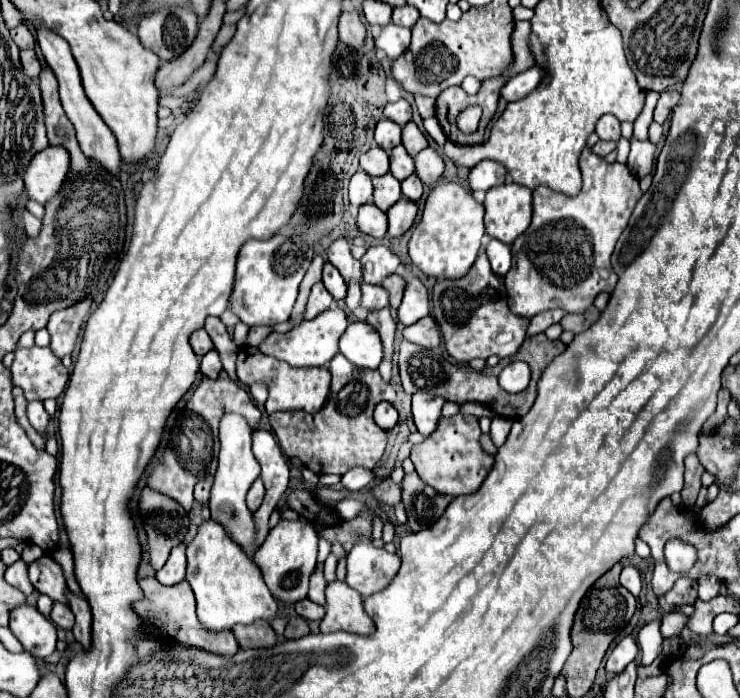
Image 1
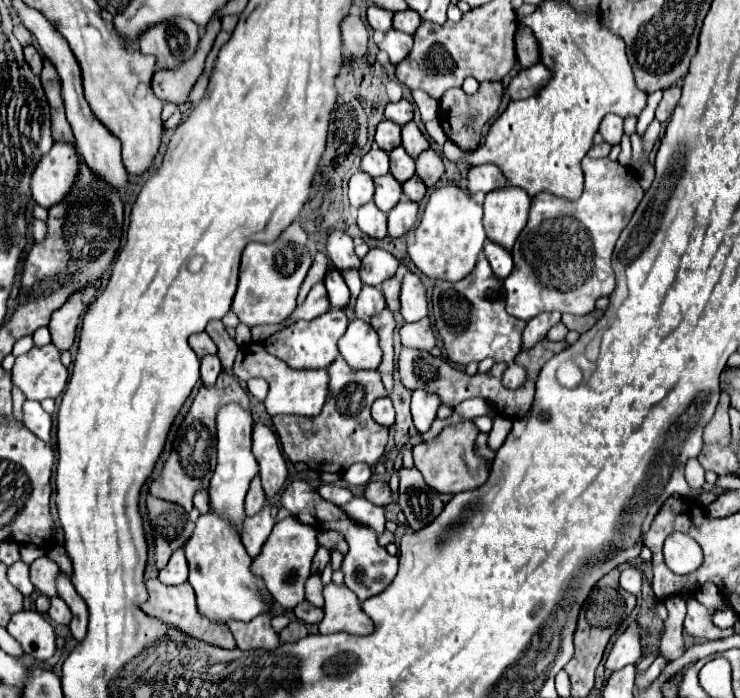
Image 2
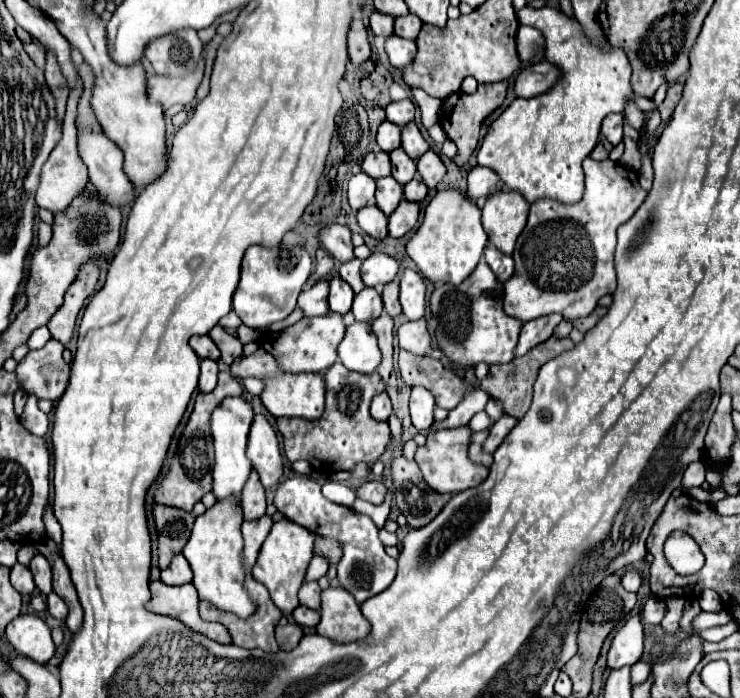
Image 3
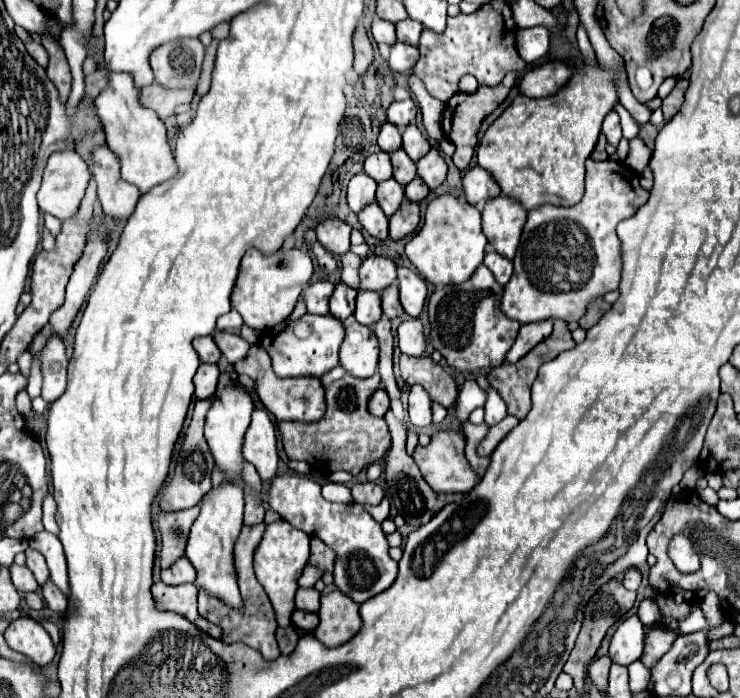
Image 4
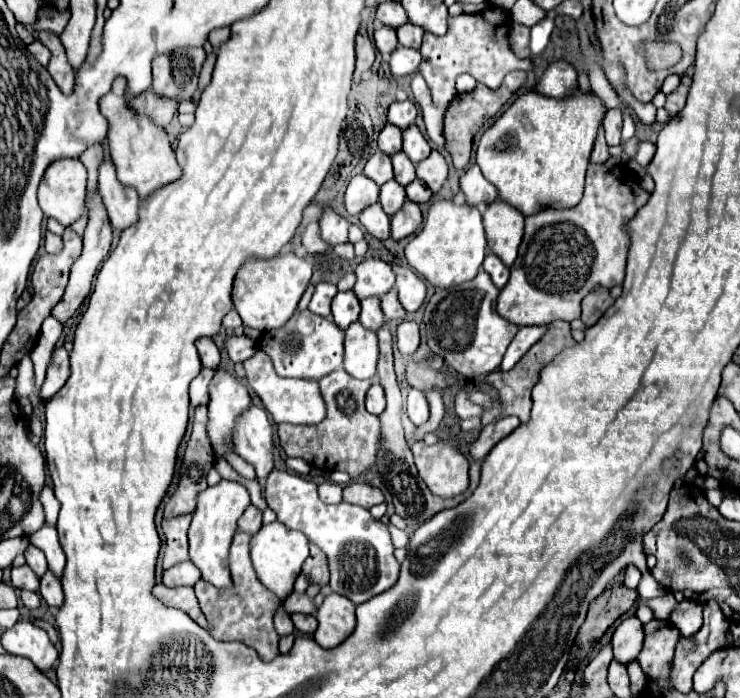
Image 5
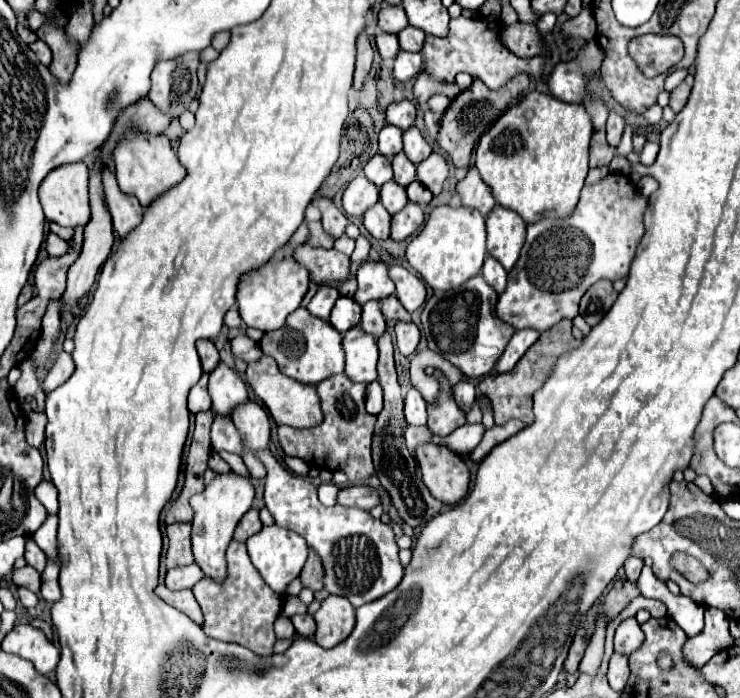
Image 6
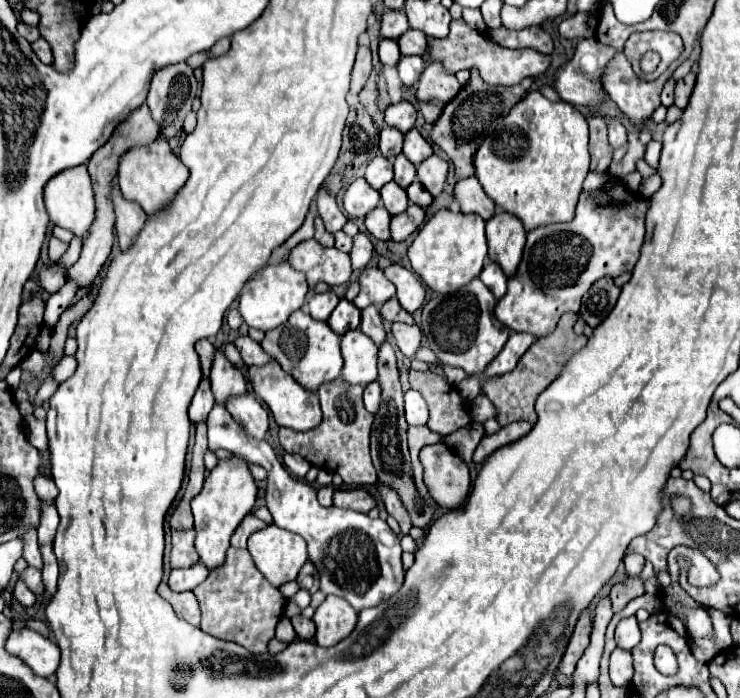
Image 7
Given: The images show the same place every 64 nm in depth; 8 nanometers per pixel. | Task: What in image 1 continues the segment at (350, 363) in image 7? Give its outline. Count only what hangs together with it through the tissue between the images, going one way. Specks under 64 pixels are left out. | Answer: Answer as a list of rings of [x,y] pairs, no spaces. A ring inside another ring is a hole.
[[[354,322],[340,338],[340,352],[358,368],[378,368],[382,344],[378,332],[366,322]]]

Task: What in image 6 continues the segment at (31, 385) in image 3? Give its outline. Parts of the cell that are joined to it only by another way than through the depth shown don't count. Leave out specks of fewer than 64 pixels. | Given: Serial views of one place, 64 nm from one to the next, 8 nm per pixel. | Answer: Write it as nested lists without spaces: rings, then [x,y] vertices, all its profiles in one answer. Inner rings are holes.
[[[60,352],[60,354],[56,356],[54,366],[50,368],[48,376],[46,376],[44,382],[42,382],[42,390],[44,390],[46,394],[50,394],[50,392],[56,390],[58,386],[62,386],[62,384],[72,376],[72,372],[74,372],[72,356],[70,356],[68,352]]]

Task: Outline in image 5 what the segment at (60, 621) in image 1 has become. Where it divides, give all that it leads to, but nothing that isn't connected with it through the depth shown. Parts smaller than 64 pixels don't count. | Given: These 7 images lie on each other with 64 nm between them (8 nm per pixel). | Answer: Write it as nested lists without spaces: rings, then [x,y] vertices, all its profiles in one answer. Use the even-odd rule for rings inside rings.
[[[48,570],[42,580],[40,580],[40,594],[42,598],[48,602],[48,606],[54,606],[54,608],[62,608],[64,604],[64,592],[62,592],[62,584],[56,580],[56,576]]]

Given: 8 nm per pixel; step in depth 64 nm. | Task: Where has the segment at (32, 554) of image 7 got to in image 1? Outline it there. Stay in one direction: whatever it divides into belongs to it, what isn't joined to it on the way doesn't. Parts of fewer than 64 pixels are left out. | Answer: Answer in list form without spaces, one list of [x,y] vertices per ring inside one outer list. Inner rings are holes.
[[[44,554],[42,558],[28,564],[28,570],[30,570],[30,582],[40,594],[46,594],[56,602],[68,604],[66,578],[64,578],[62,566],[52,556]]]

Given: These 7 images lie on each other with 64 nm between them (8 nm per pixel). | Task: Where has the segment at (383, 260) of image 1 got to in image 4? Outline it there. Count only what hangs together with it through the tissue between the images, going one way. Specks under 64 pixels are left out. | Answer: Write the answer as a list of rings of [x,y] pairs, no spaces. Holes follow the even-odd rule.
[[[368,256],[360,266],[360,290],[382,292],[396,280],[396,264],[384,256]]]

